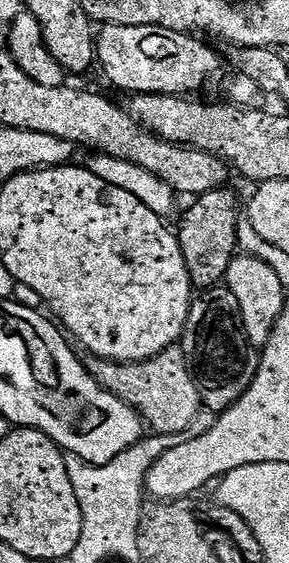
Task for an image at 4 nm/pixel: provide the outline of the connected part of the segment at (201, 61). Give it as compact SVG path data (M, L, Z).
M101 25L99 32L96 34L97 39L97 55L95 58L96 64L101 65L101 69L105 72L105 77L117 89L122 89L125 95L136 95L139 93L171 93L174 95L197 95L201 88L220 71L223 66L222 58L209 45L204 45L204 40L198 39L196 36L188 33L176 33L174 29L164 29L158 25L144 25L143 27L127 27L126 25Z

